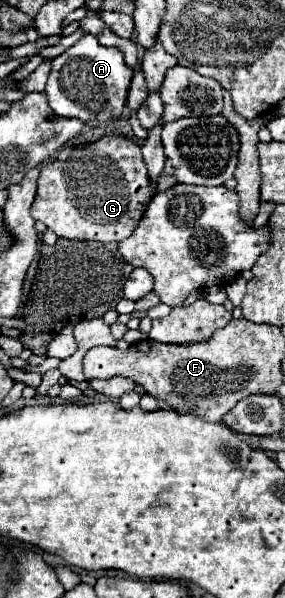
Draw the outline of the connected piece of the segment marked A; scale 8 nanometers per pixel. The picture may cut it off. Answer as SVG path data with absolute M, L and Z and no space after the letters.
M86 34L52 60L44 92L58 116L72 116L82 122L108 122L122 114L132 74L134 72L130 72L130 66L124 62L120 48L102 46L92 34Z

